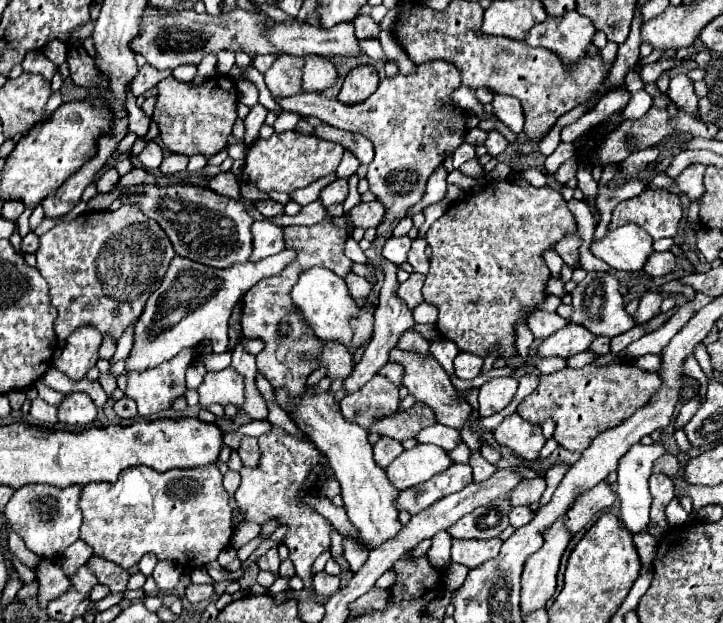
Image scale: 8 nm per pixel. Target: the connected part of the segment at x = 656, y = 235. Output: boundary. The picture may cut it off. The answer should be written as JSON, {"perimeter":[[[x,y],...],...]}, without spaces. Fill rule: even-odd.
{"perimeter":[[[648,188],[636,198],[624,200],[614,208],[610,228],[632,222],[642,226],[652,236],[652,240],[660,240],[676,236],[680,218],[682,208],[676,194],[662,188]]]}

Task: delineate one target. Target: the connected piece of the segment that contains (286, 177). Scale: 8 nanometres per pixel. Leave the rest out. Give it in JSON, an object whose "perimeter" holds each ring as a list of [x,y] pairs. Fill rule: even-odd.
{"perimeter":[[[282,132],[272,134],[272,138],[262,140],[258,138],[250,148],[244,164],[244,178],[248,182],[254,182],[262,192],[286,192],[292,194],[298,188],[304,188],[318,178],[336,172],[340,160],[342,160],[344,148],[336,142],[326,142],[316,136],[304,136],[298,132]]]}

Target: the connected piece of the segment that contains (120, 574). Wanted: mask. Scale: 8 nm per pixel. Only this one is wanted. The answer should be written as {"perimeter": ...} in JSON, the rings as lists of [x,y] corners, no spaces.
{"perimeter":[[[92,556],[92,558],[88,560],[88,568],[94,570],[94,574],[98,576],[100,584],[108,586],[112,594],[126,590],[126,584],[128,584],[130,574],[128,574],[124,568],[120,568],[118,564],[112,564],[112,562],[104,560],[104,558]]]}

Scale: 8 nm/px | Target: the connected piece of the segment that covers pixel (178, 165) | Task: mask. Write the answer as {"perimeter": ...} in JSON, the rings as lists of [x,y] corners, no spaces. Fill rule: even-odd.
{"perimeter":[[[170,154],[168,158],[162,160],[160,164],[160,172],[162,174],[178,174],[178,172],[184,172],[186,170],[186,164],[188,164],[188,156],[180,156],[180,154]]]}

